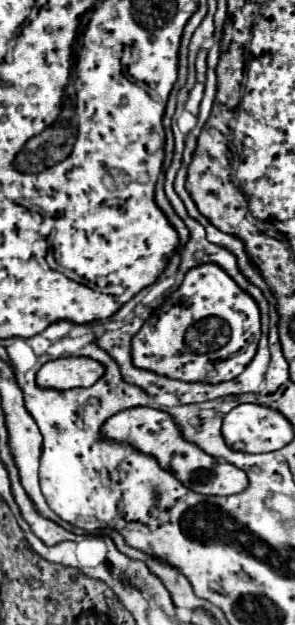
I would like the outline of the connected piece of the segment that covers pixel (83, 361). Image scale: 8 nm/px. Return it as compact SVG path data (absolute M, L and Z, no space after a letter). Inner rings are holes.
M69 356L49 360L37 372L37 384L43 388L71 390L89 388L105 374L105 366L93 358Z

